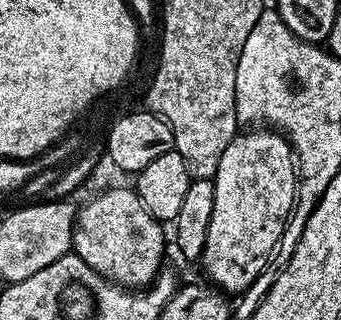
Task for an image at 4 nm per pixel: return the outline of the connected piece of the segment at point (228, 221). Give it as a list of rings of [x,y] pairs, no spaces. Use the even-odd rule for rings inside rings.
[[[242,130],[234,137],[232,142],[228,142],[228,150],[224,150],[224,155],[220,157],[220,166],[213,176],[215,186],[215,206],[212,207],[211,224],[208,226],[207,241],[204,242],[204,248],[200,259],[200,266],[206,271],[205,279],[213,287],[227,294],[241,294],[246,291],[252,282],[256,282],[258,276],[263,275],[267,270],[266,263],[271,263],[272,257],[278,247],[280,238],[286,233],[286,223],[290,220],[290,213],[294,210],[294,201],[298,194],[298,170],[294,158],[294,150],[290,147],[289,140],[281,132],[273,130]]]

